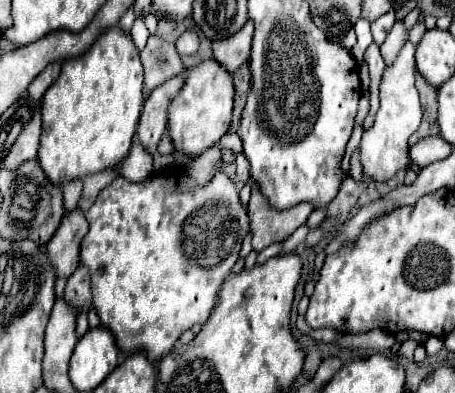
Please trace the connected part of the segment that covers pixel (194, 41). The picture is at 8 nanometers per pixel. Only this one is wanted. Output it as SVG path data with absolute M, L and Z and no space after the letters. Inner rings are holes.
M189 29L189 31L185 31L185 33L177 39L175 47L177 47L177 53L179 53L181 59L187 57L187 55L195 55L197 49L199 49L199 35L197 35L193 29Z

